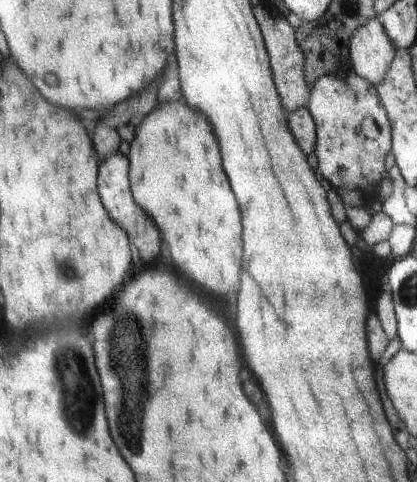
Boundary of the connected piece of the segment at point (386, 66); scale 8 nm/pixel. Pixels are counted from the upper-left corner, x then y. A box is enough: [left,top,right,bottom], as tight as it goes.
[351,18,397,84]

